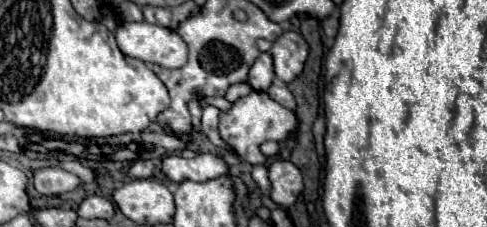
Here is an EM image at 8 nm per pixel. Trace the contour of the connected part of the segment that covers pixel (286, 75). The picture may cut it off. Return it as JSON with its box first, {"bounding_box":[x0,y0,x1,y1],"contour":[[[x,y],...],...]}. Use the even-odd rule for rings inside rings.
{"bounding_box":[271,31,309,83],"contour":[[[285,31],[271,49],[277,79],[281,79],[283,83],[291,83],[295,77],[299,77],[307,61],[307,53],[309,47],[305,39],[295,31]]]}

